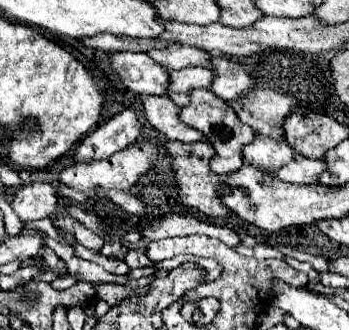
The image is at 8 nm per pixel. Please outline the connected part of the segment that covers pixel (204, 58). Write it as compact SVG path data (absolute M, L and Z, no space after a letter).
M174 42L162 50L150 50L148 52L152 58L156 58L156 62L168 66L170 70L182 70L186 66L204 66L204 68L212 68L212 54L196 48L196 46L186 46L180 42Z

